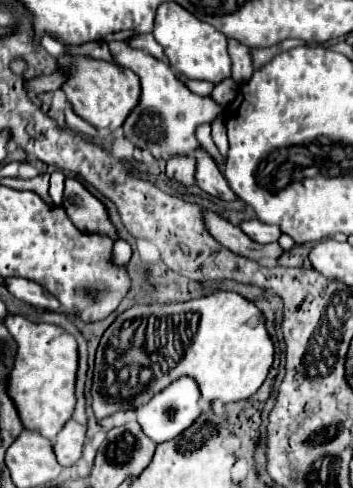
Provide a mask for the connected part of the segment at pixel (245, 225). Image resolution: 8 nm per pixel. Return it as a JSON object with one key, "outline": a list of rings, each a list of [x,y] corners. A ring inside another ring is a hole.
{"outline":[[[258,219],[242,221],[242,223],[240,223],[240,229],[242,229],[250,239],[254,239],[254,241],[258,241],[258,243],[274,243],[274,241],[278,241],[278,237],[280,237],[278,227],[266,225],[266,223],[258,221]]]}

